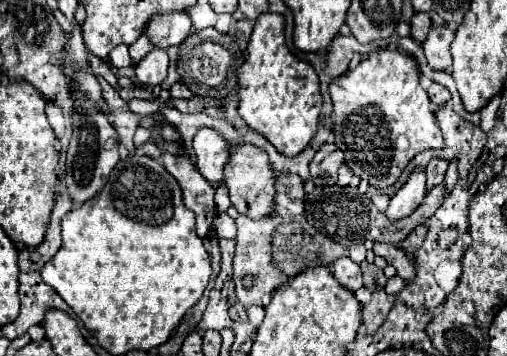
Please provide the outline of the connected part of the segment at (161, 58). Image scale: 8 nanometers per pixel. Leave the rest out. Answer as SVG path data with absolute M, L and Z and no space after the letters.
M160 48L152 50L136 64L136 82L142 86L152 88L156 84L162 84L166 74L168 74L168 54Z

